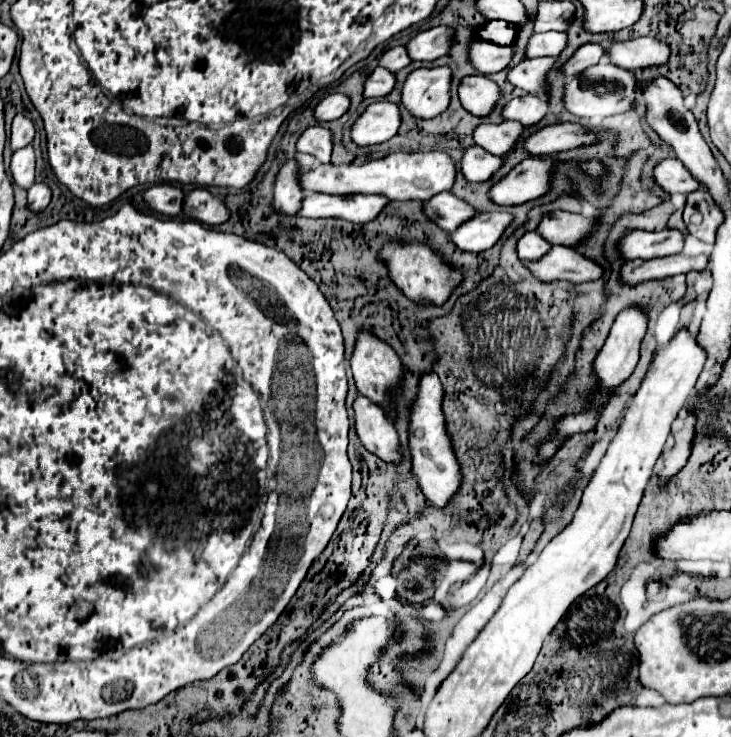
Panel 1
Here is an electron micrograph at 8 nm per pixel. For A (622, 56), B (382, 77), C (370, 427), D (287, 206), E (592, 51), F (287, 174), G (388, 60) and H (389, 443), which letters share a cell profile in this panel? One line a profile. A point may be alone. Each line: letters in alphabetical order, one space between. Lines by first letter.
A
B
C H
D F
E
G

